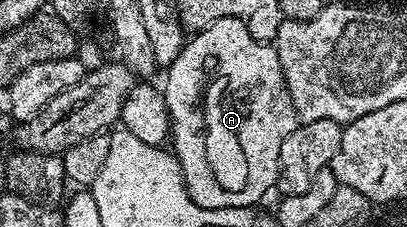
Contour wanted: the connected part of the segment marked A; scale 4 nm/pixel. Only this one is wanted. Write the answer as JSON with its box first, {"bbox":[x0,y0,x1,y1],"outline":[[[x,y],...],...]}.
{"bbox":[161,17,300,209],"outline":[[[225,17],[213,21],[204,31],[194,32],[165,75],[167,84],[162,84],[161,90],[170,119],[169,143],[181,165],[189,197],[205,209],[254,208],[255,202],[276,186],[281,141],[300,124],[274,46],[257,41],[240,19]]]}

